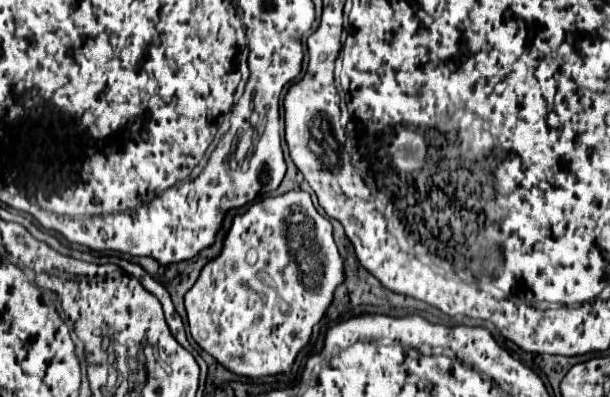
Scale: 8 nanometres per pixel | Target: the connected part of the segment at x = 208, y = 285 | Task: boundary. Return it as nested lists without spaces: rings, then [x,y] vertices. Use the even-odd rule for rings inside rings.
[[[291,190],[265,198],[243,216],[233,218],[223,252],[201,270],[197,282],[185,294],[189,332],[207,354],[239,376],[259,378],[289,372],[299,350],[307,346],[311,328],[323,318],[335,288],[343,280],[343,260],[333,242],[331,222],[315,210],[311,196],[303,190]]]

